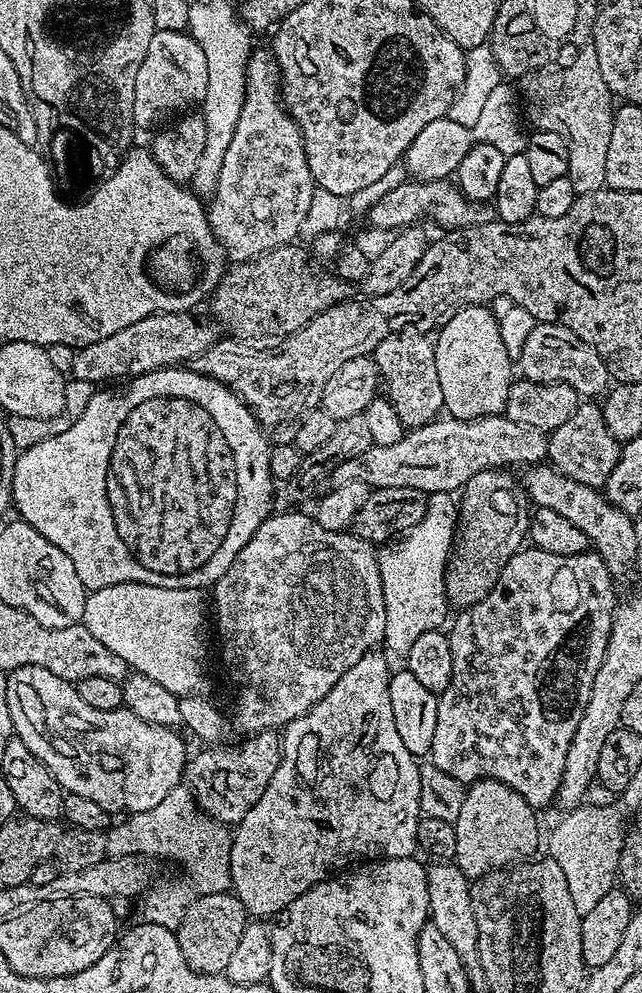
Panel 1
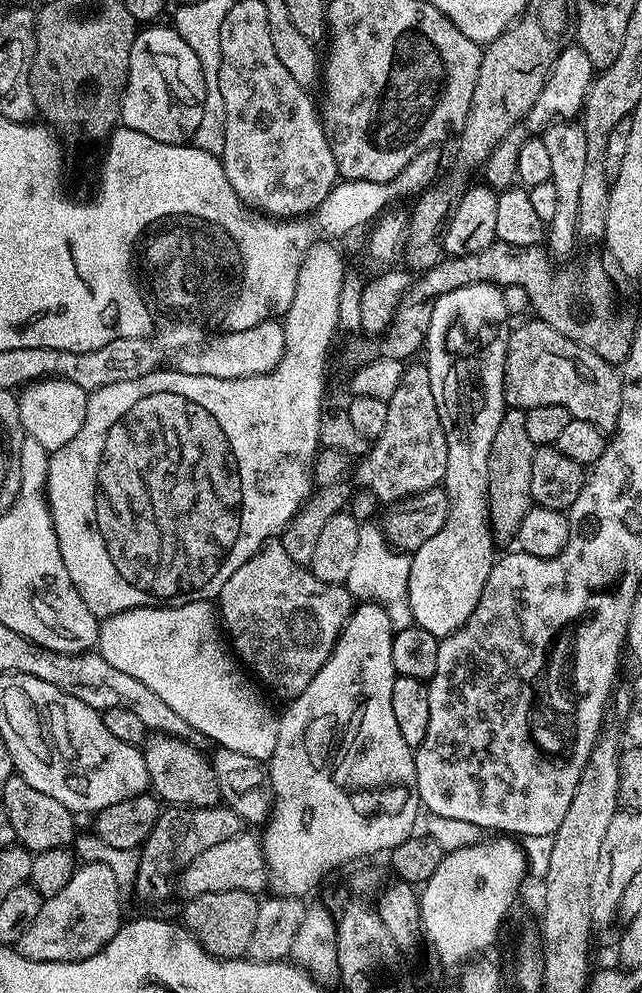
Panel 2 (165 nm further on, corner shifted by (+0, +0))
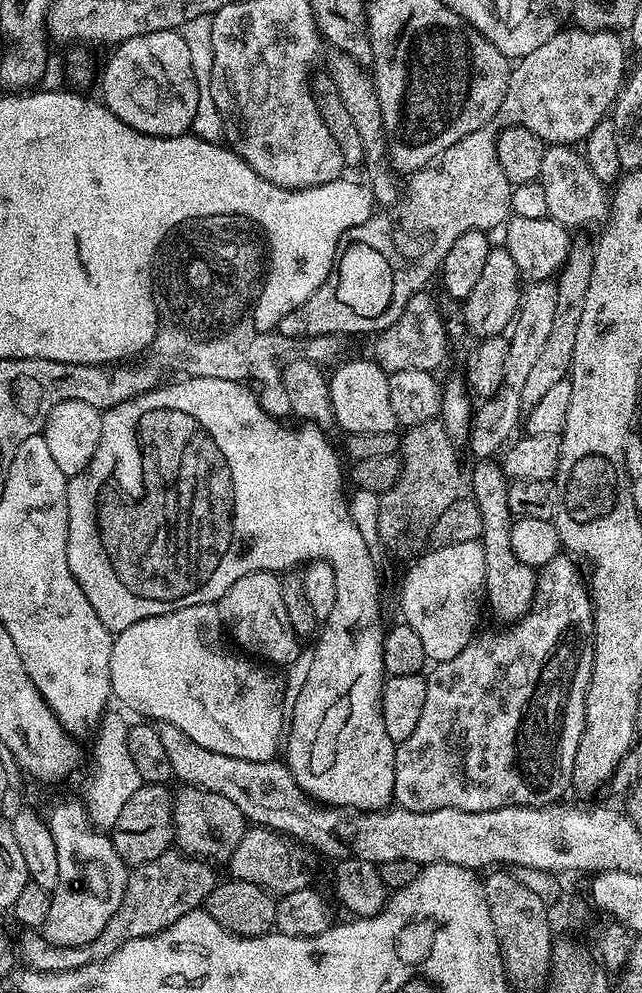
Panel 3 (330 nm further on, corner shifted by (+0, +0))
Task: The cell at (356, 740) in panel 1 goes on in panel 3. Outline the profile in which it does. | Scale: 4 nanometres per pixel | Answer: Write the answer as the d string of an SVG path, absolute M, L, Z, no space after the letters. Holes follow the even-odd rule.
M184 378L181 384L165 383L141 396L130 398L118 406L107 409L102 415L102 438L94 458L87 470L71 477L68 482L68 545L66 558L70 562L70 574L82 586L82 594L94 606L94 614L102 618L102 626L113 634L134 626L146 618L170 614L186 606L211 604L219 601L222 594L238 578L255 572L275 572L283 574L299 569L309 562L324 560L334 570L334 610L330 610L327 620L323 621L320 637L316 640L316 649L312 652L312 665L307 665L305 685L298 702L294 705L292 719L286 728L286 763L292 771L294 782L312 797L317 804L334 808L347 808L358 812L378 812L387 809L393 803L394 758L396 744L386 734L386 726L380 713L380 695L384 689L386 673L382 662L384 632L380 628L380 576L376 573L376 560L372 557L373 549L358 534L354 518L350 518L348 496L344 492L344 472L340 469L340 460L332 450L325 433L315 426L304 428L283 428L279 419L262 410L257 400L257 393L247 383L223 381L222 378Z

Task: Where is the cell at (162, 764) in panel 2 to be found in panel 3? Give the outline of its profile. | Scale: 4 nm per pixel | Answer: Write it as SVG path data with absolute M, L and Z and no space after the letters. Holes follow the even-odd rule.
M180 786L177 789L174 792L172 809L176 831L174 840L179 851L201 862L227 865L238 842L242 842L246 831L246 821L242 810L238 810L238 806L230 802L230 798L222 798L220 794L214 794L205 788Z

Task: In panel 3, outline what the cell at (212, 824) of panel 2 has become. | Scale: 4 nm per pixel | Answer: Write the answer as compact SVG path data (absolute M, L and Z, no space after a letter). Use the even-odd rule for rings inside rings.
M169 850L154 858L154 862L137 864L129 871L118 910L114 910L110 922L106 922L98 938L82 946L54 946L39 931L28 930L23 933L20 944L18 940L19 959L25 969L33 972L66 972L102 962L126 946L126 942L134 938L157 936L178 922L178 918L197 911L218 883L218 877L211 870L207 863L186 856L179 850Z

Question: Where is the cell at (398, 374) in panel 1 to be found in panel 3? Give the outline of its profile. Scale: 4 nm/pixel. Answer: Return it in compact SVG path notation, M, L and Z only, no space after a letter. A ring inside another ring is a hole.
M439 419L413 424L403 433L398 449L400 477L380 492L378 506L379 543L384 543L385 550L403 562L421 555L434 522L461 495L455 447Z

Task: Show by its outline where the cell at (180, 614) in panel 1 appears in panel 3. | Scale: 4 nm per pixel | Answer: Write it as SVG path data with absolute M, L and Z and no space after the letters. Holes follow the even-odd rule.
M215 603L186 606L170 614L134 622L134 626L115 633L112 641L112 695L125 704L125 709L133 708L140 715L137 717L178 726L182 734L194 738L198 746L214 750L214 754L242 758L246 762L277 759L276 751L279 748L281 751L282 737L286 732L286 721L282 712L284 685L281 677L267 672L272 670L263 663L233 650L226 640L224 645L223 639L225 640L225 637L222 635L222 625Z

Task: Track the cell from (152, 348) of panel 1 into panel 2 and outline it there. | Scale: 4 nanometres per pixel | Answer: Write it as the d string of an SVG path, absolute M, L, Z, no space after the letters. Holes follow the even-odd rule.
M277 319L267 320L247 330L225 333L213 340L216 341L177 351L174 356L175 371L214 378L260 376L272 372L284 356L285 332L283 325Z

